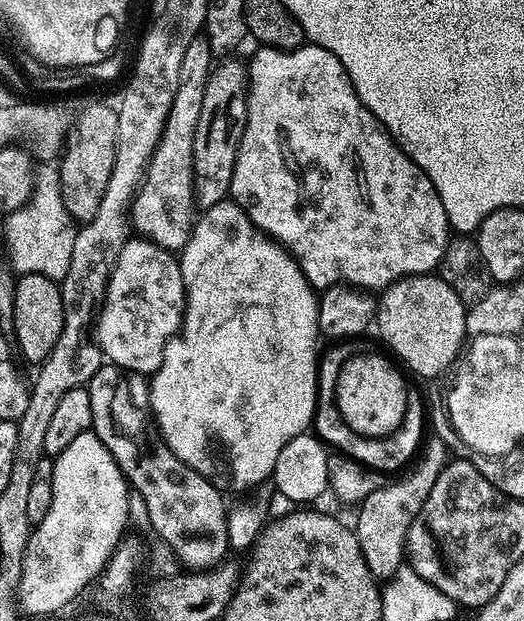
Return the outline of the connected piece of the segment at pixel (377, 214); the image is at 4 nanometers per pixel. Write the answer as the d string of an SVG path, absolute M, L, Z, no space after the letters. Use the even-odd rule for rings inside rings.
M305 44L297 50L275 50L269 46L260 46L252 59L247 59L248 71L248 123L242 132L242 140L238 148L238 156L234 164L234 176L230 191L231 201L237 202L248 213L250 220L263 230L269 238L276 239L302 268L306 280L317 292L323 292L329 286L340 283L353 284L368 292L383 291L391 282L397 282L411 274L430 274L439 267L440 261L450 241L450 227L446 208L434 188L430 184L430 176L402 152L402 148L388 134L387 128L374 117L362 104L362 100L354 92L354 84L342 68L338 56L334 52L326 52L326 48Z

